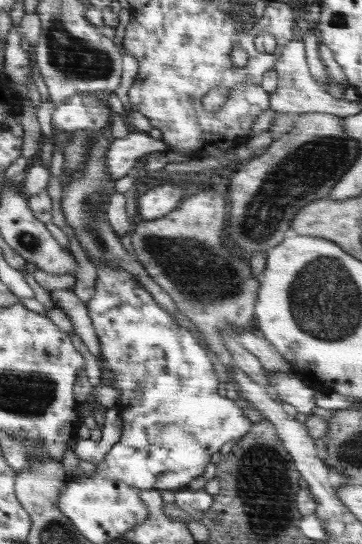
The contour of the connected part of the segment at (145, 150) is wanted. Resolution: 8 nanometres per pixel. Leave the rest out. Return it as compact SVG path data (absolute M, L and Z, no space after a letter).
M132 130L124 139L116 139L109 143L106 151L104 167L112 181L128 175L136 160L152 152L166 152L169 145L157 133Z

